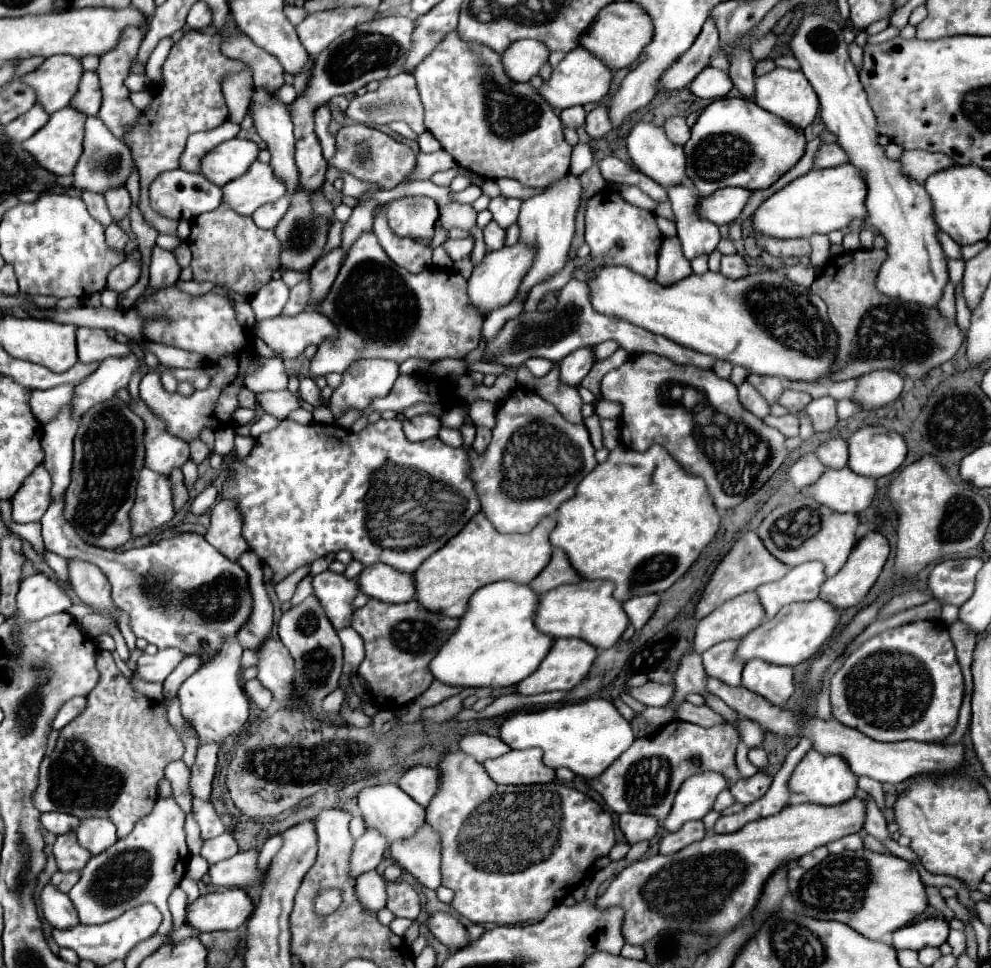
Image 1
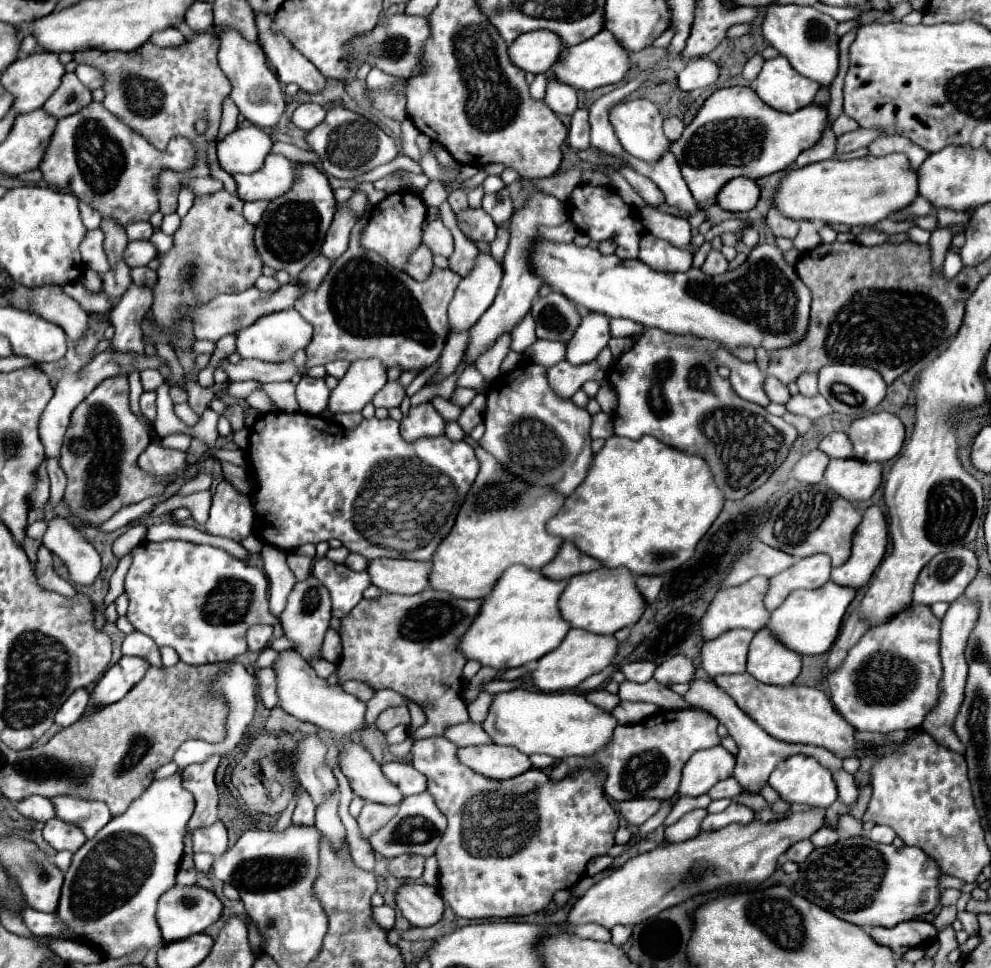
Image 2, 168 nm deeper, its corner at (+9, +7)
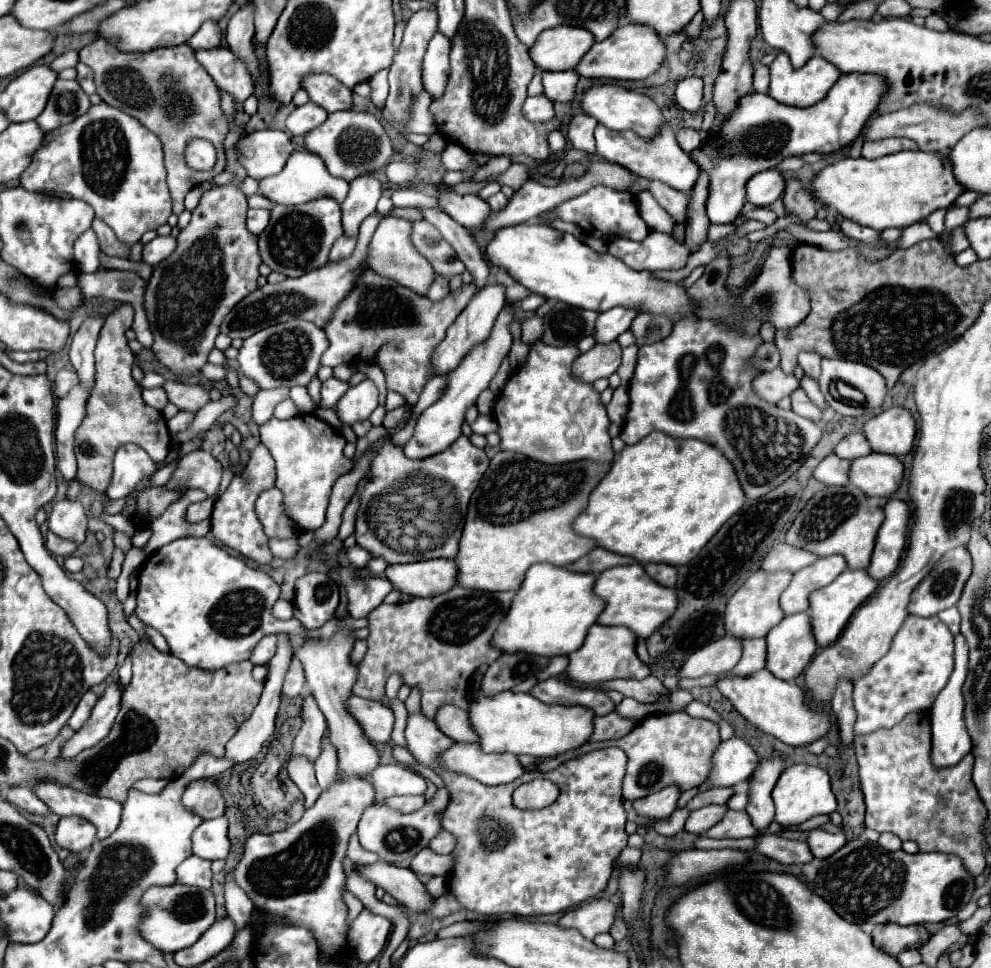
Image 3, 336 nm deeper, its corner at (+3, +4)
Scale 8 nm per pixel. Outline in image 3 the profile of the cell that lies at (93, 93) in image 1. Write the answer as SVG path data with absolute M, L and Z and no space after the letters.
M57 81L49 101L43 109L43 113L35 119L37 125L49 133L61 125L67 125L71 121L75 121L77 117L85 115L87 109L91 107L89 97L85 95L85 91L79 87L77 81Z

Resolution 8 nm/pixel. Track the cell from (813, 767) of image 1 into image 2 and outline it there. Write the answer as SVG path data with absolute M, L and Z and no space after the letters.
M793 754L787 760L783 760L769 776L769 784L773 790L781 794L783 800L795 802L795 804L809 804L813 808L829 808L837 800L837 784L831 778L831 772L821 766L815 758Z

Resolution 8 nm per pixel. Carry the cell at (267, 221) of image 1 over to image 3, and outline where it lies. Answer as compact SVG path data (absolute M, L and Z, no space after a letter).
M249 209L247 213L247 227L253 235L261 235L263 229L269 223L269 211L267 209Z

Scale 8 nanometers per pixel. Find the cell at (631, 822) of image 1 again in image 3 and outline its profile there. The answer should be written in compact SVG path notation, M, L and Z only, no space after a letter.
M669 785L653 795L637 799L633 805L635 805L635 811L647 819L667 819L675 811L679 795L681 795L681 789L677 785Z

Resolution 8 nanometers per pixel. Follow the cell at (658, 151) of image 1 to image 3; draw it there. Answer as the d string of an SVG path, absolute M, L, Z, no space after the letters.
M613 83L593 85L593 87L585 89L585 93L581 97L581 109L585 115L595 117L597 123L605 125L607 129L619 129L619 131L631 129L631 131L639 133L641 137L647 137L647 139L655 137L657 129L661 125L665 125L665 119L663 119L659 107L647 95L629 91L629 89L625 89L621 85L613 85Z

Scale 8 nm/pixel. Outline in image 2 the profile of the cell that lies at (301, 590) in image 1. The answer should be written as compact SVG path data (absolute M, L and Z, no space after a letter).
M291 552L291 554L287 554L287 564L289 564L291 572L295 574L295 578L301 582L301 580L305 580L311 574L313 560L307 558L307 556L297 556L295 552Z

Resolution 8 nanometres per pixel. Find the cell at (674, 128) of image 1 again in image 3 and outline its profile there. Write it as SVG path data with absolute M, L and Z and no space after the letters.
M681 129L677 133L677 141L685 153L691 153L701 147L701 133L695 129Z

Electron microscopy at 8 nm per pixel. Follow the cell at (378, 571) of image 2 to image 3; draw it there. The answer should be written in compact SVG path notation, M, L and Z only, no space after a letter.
M431 559L407 565L389 565L385 571L395 589L413 597L435 597L457 583L455 559Z

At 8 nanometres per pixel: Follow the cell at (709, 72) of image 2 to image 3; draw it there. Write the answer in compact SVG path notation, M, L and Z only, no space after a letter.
M687 77L687 79L679 81L675 97L677 97L677 103L681 109L685 109L689 113L699 111L703 105L703 81L699 77Z

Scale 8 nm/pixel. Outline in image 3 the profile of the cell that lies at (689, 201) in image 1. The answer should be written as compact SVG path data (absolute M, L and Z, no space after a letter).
M597 125L595 129L595 139L597 139L597 153L611 161L611 163L623 163L629 171L635 171L643 179L659 179L677 191L691 193L691 187L695 185L695 179L699 175L699 167L695 161L679 147L675 133L667 125L663 126L653 140L645 140L633 131L612 131L605 129L603 125Z

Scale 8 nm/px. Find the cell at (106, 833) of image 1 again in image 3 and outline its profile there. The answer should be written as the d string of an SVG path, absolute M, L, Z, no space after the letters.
M41 779L33 787L35 795L49 807L49 811L67 817L79 815L97 827L97 837L107 839L121 823L121 803L107 797L87 795L65 787L53 779Z

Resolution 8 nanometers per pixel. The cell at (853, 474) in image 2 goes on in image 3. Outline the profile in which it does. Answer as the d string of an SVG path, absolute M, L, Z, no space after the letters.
M871 453L865 457L859 457L851 463L851 485L859 487L867 497L891 497L903 483L905 467L895 455L887 453Z

